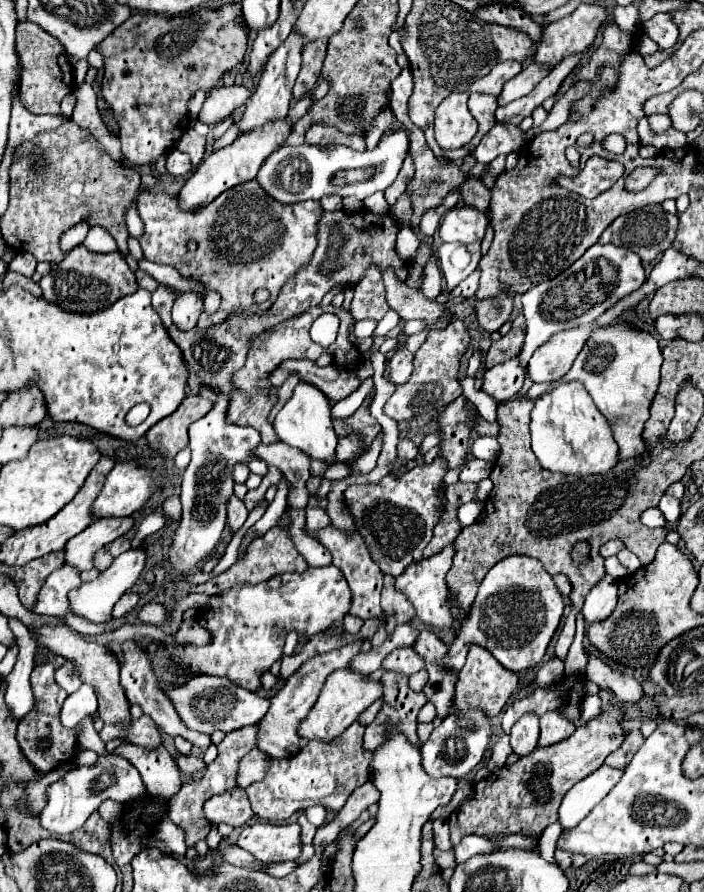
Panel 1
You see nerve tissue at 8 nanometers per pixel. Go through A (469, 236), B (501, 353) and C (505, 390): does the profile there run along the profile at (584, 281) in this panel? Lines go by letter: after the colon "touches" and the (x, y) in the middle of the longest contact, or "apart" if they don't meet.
A: apart
B: touches (524, 341)
C: touches (520, 361)

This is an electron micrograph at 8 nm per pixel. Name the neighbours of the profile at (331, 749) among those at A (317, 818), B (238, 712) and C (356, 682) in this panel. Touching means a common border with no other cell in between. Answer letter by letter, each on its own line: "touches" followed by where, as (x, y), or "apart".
A: touches (319, 804)
B: apart
C: touches (334, 737)

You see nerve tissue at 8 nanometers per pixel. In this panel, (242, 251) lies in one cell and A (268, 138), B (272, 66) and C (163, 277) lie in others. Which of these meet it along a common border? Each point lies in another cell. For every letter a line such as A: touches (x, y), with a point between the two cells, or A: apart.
A: touches (212, 199)
B: apart
C: touches (176, 269)

